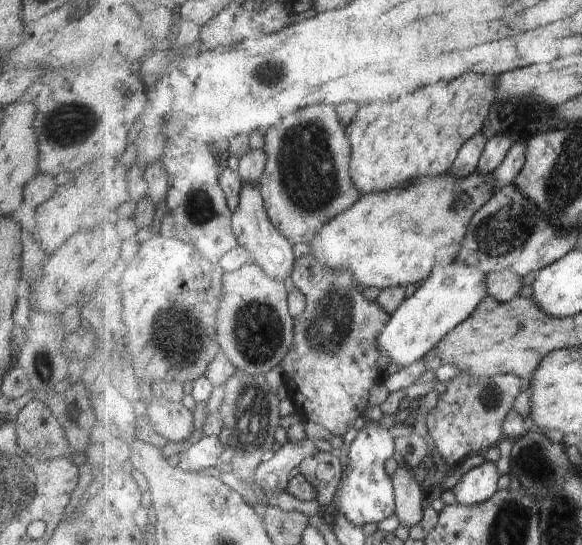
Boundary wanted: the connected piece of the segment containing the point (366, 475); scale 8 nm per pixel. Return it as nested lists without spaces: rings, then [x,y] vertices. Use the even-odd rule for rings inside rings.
[[[378,422],[359,430],[350,448],[350,464],[343,470],[344,479],[334,500],[336,510],[350,522],[363,529],[367,524],[378,524],[396,514],[396,489],[387,474],[387,462],[395,456],[395,436]]]

